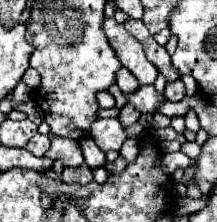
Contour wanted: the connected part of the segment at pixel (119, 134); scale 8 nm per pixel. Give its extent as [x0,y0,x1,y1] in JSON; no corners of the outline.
[90,118,126,152]

